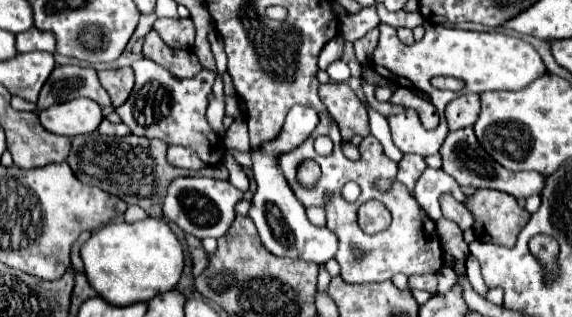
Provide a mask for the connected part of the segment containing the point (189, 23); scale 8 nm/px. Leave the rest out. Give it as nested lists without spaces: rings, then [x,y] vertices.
[[[159,18],[153,26],[163,42],[171,48],[193,50],[195,44],[195,26],[191,18]]]

